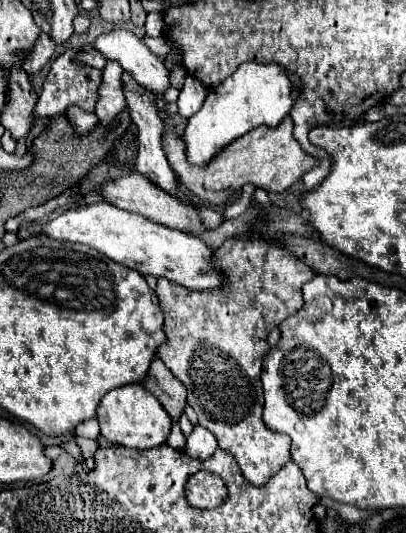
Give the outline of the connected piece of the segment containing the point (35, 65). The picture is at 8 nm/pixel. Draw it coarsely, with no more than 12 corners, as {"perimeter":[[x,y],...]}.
{"perimeter":[[41,34],[25,60],[29,76],[39,74],[55,52],[53,40]]}

